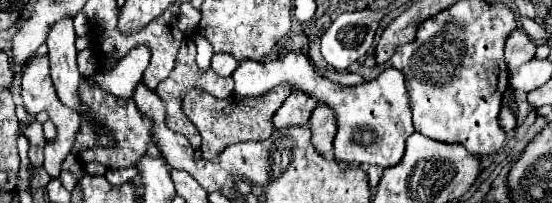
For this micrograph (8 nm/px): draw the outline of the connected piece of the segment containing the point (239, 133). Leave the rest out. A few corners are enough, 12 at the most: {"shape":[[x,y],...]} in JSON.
{"shape":[[288,84],[226,100],[192,88],[182,112],[202,136],[202,158],[266,140]]}

